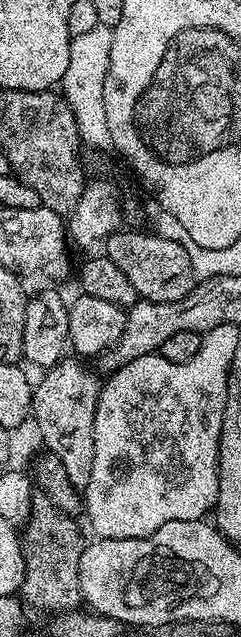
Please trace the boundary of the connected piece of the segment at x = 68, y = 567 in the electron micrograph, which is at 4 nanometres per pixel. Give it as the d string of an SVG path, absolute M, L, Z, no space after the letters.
M33 492L30 519L22 527L24 581L19 591L19 596L29 606L32 604L40 609L72 611L81 604L78 563L86 541L80 538L80 529L76 524L77 518L67 517L61 509L54 507L54 503L50 503L47 495Z

